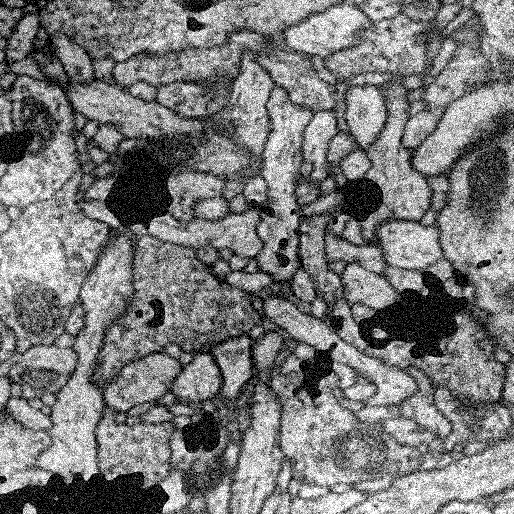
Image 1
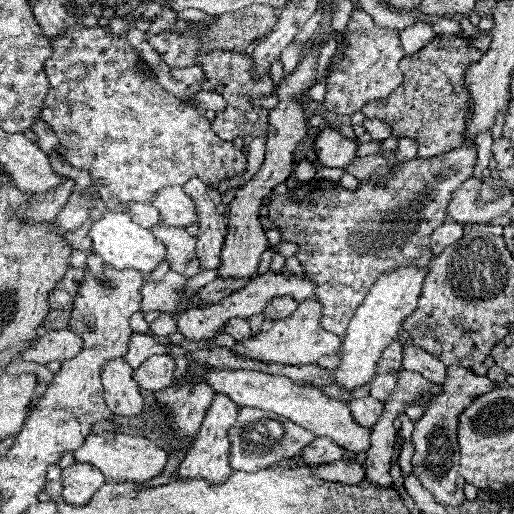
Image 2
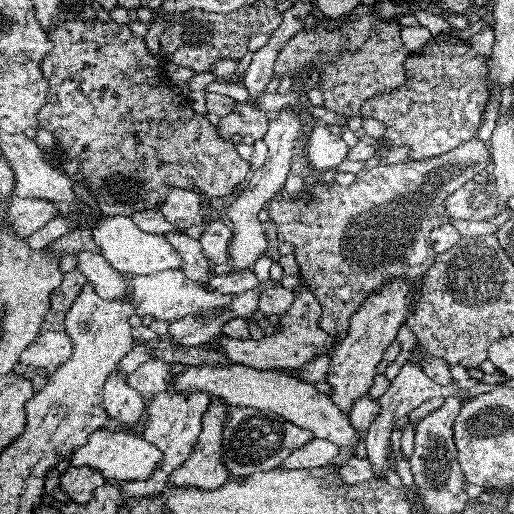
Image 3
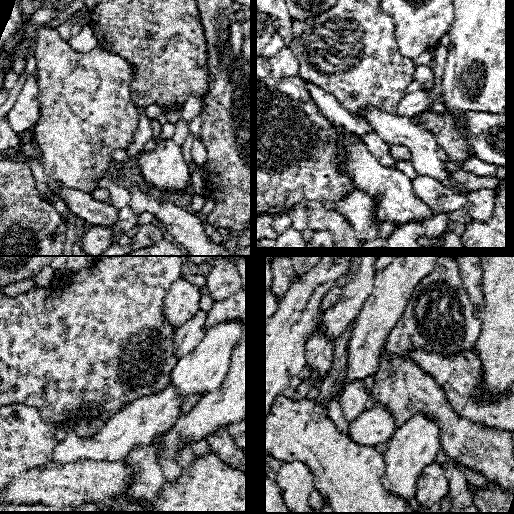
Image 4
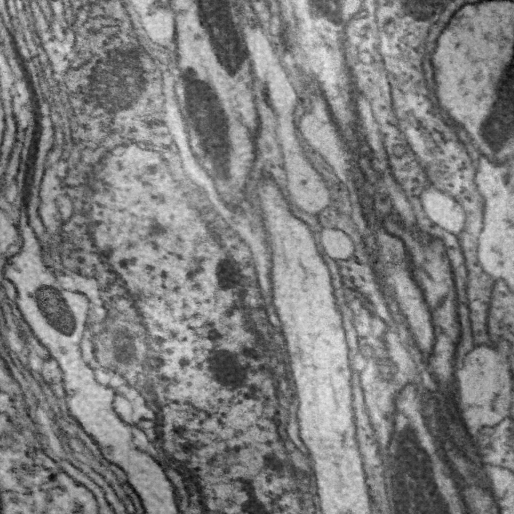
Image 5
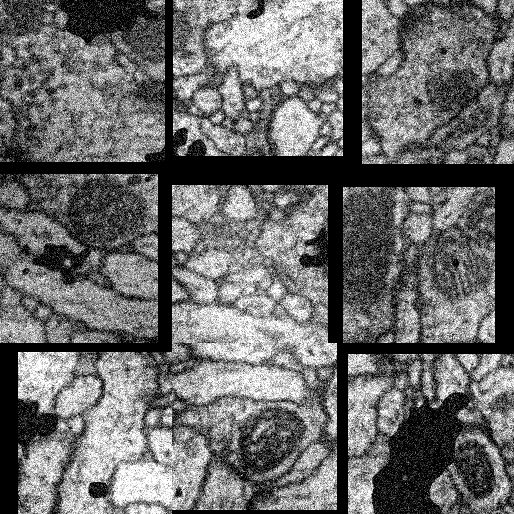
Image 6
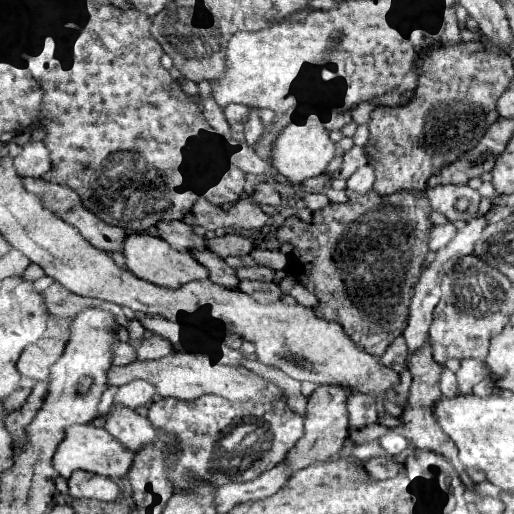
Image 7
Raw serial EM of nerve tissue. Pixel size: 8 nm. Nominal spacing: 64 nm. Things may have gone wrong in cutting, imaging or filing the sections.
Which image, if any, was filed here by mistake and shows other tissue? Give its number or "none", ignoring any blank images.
5

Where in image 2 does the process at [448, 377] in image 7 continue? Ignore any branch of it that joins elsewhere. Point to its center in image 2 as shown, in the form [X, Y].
[414, 359]

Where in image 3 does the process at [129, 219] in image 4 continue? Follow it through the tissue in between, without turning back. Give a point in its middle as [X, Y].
[245, 120]

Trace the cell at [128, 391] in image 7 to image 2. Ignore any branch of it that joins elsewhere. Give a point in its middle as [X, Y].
[156, 374]

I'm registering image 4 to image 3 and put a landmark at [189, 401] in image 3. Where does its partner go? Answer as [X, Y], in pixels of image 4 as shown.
[383, 362]

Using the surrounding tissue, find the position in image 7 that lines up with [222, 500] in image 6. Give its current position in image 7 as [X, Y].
[190, 497]

